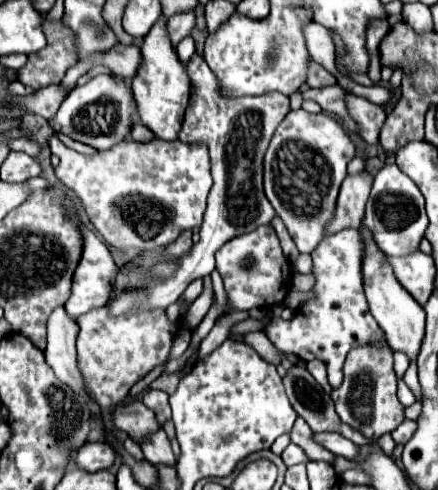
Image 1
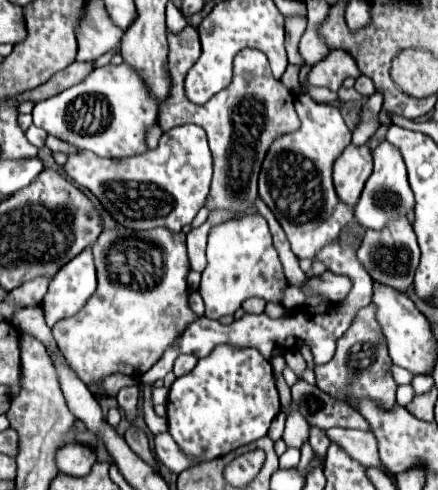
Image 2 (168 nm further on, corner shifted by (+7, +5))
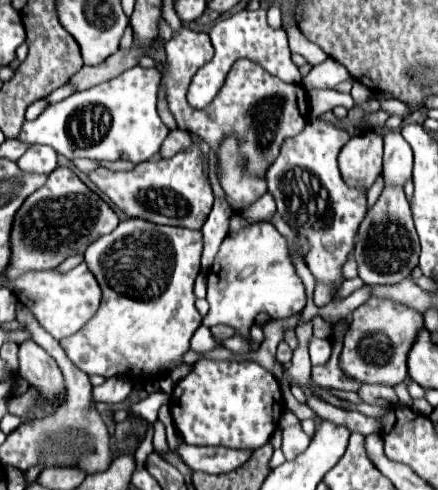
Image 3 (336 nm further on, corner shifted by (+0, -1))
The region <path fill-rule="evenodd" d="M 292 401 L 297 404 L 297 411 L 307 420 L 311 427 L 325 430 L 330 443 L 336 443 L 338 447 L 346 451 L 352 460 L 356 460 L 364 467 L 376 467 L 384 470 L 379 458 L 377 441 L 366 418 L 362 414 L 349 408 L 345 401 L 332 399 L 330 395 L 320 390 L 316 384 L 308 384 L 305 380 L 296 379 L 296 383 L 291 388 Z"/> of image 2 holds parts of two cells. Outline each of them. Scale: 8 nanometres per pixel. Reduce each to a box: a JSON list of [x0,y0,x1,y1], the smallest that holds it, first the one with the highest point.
[[291,379,371,431],[325,427,384,470]]

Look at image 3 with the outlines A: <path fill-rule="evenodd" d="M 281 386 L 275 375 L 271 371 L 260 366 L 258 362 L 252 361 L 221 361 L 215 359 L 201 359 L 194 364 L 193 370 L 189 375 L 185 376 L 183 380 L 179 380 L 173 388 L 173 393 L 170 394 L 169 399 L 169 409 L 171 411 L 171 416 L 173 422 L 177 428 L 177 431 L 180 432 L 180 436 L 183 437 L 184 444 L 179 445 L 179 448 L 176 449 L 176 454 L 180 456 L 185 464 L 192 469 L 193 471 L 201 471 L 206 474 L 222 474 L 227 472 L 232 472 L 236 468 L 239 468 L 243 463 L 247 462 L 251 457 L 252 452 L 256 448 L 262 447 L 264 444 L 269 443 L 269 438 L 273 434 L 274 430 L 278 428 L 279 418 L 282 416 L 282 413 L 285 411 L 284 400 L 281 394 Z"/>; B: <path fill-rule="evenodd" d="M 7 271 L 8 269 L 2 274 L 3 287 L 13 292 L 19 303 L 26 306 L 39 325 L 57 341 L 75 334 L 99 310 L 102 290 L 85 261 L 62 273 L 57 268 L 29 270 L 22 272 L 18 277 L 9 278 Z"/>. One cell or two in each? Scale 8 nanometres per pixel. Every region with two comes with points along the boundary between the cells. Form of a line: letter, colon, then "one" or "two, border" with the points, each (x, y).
A: two, border (184, 443), (219, 446), (254, 450)
B: one

